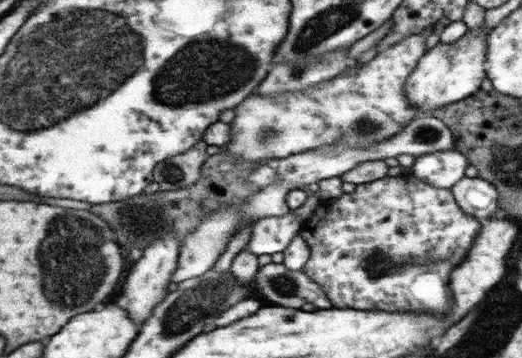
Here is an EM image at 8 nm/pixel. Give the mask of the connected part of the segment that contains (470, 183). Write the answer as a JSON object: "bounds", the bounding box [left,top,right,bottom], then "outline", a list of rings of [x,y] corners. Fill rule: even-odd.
{"bounds":[450,176,498,220],"outline":[[[462,176],[450,189],[459,208],[466,214],[472,214],[472,217],[487,220],[498,211],[498,194],[485,179]]]}

